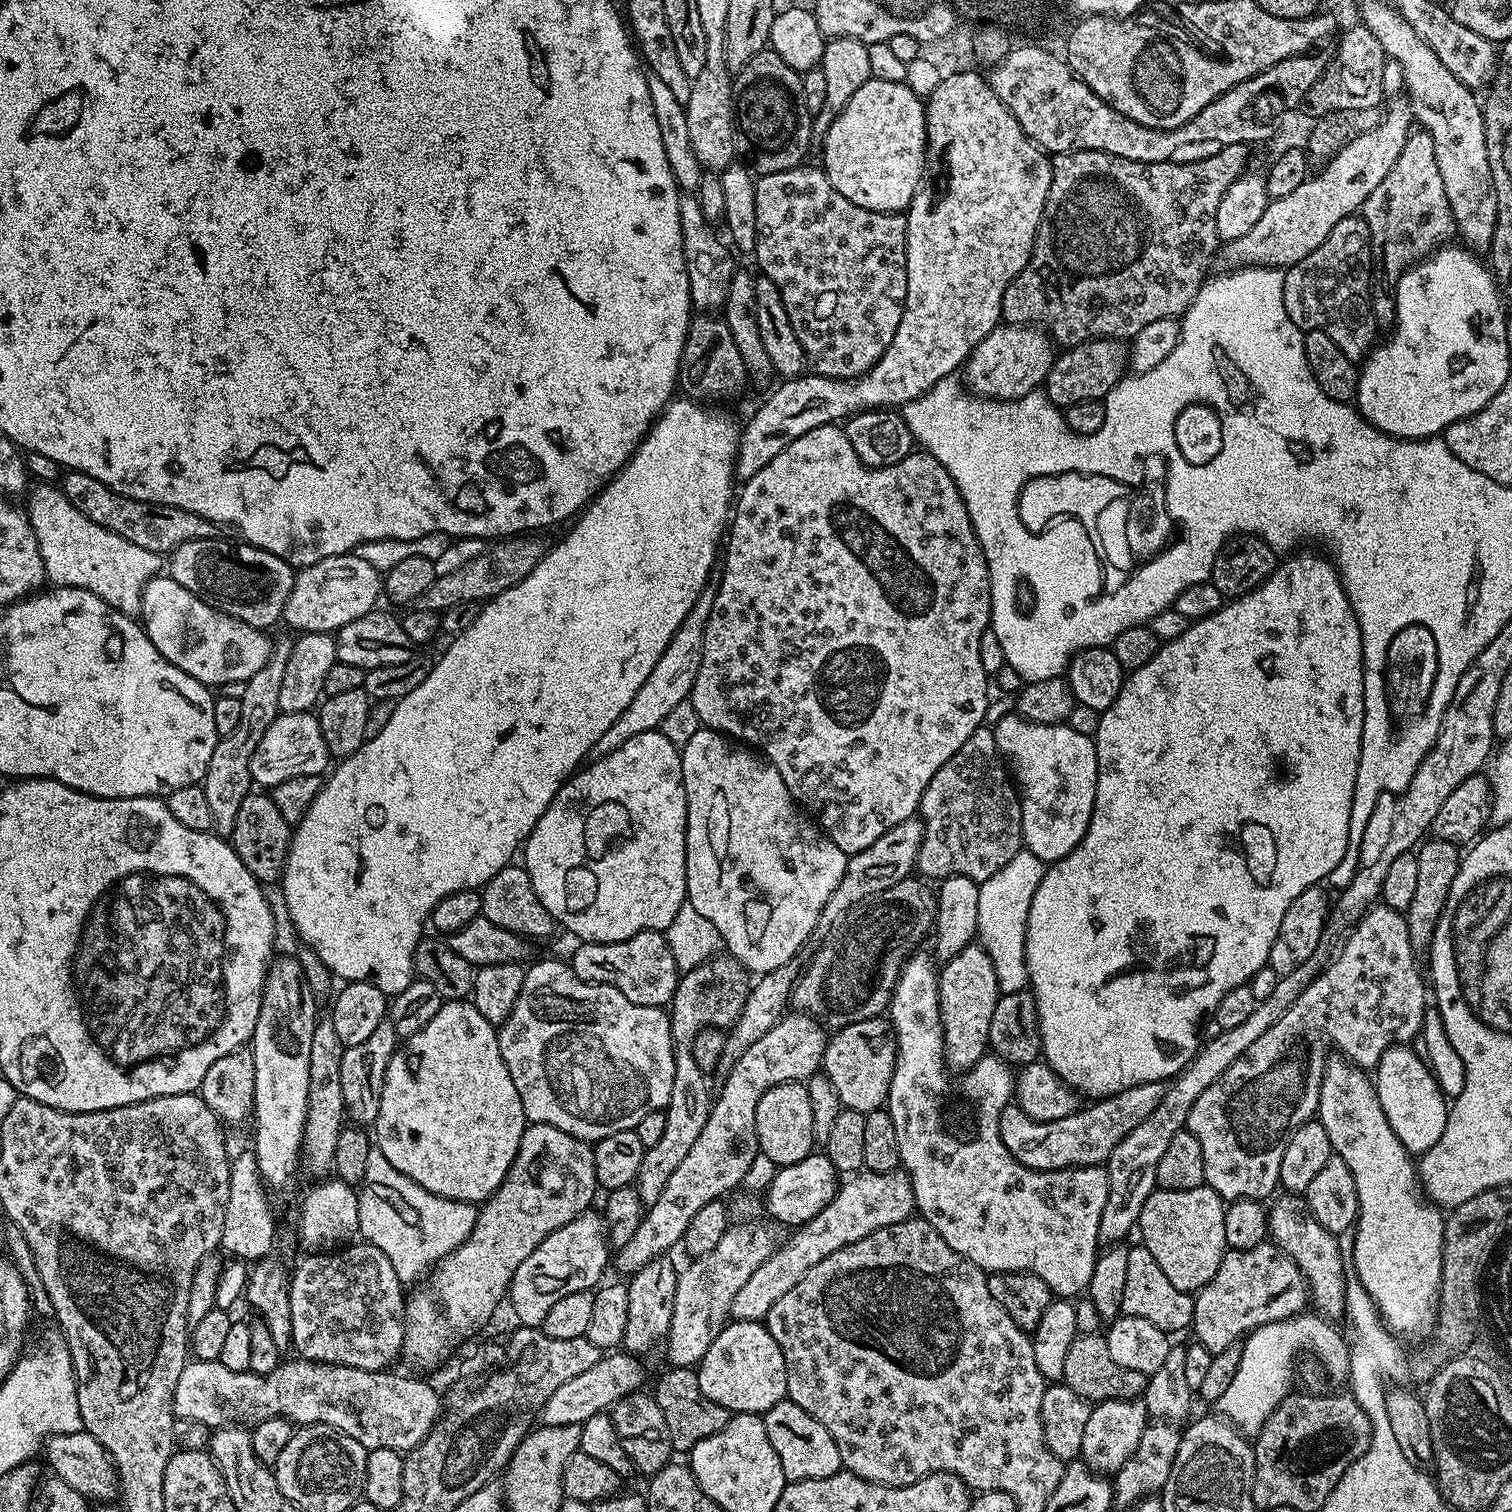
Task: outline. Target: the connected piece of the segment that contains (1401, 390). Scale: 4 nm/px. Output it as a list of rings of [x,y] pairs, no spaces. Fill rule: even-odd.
[[[1452,246],[1437,248],[1431,256],[1416,261],[1400,275],[1394,285],[1396,318],[1390,328],[1392,337],[1385,344],[1377,343],[1372,351],[1364,357],[1358,368],[1360,381],[1354,397],[1355,407],[1360,415],[1369,424],[1373,424],[1379,432],[1385,432],[1388,436],[1396,436],[1399,440],[1426,440],[1439,437],[1444,429],[1450,427],[1454,422],[1482,410],[1482,406],[1486,406],[1486,402],[1490,402],[1490,398],[1494,398],[1494,394],[1498,394],[1498,390],[1502,390],[1502,386],[1510,378],[1510,372],[1508,372],[1508,320],[1504,317],[1503,304],[1505,301],[1502,299],[1500,289],[1496,286],[1495,278],[1492,277],[1491,267],[1477,253],[1463,246],[1448,247]]]

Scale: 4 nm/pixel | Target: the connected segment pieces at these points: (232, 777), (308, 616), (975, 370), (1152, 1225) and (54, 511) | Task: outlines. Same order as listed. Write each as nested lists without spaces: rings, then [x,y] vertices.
[[[276,640],[272,646],[272,657],[248,680],[244,681],[246,694],[242,694],[242,722],[238,722],[233,732],[217,739],[214,754],[210,754],[210,766],[206,770],[202,787],[206,794],[206,803],[210,806],[212,827],[215,835],[231,837],[234,818],[238,818],[238,806],[242,806],[242,798],[246,798],[253,787],[250,774],[250,758],[254,750],[258,750],[258,742],[262,734],[266,734],[266,726],[274,722],[281,711],[278,706],[278,690],[282,686],[282,674],[286,674],[286,662],[290,658],[293,641]]]
[[[354,552],[342,556],[331,556],[322,558],[310,566],[299,569],[295,573],[296,581],[286,598],[284,607],[283,623],[296,628],[297,633],[301,632],[339,632],[342,626],[348,625],[358,617],[365,616],[377,605],[377,598],[381,597],[383,591],[382,574],[370,562],[358,558]]]
[[[1001,322],[968,356],[962,368],[963,383],[967,391],[990,400],[1017,400],[1043,385],[1054,359],[1052,348],[1054,344],[1047,331],[1036,326]]]
[[[1207,1186],[1194,1190],[1157,1190],[1146,1198],[1142,1206],[1142,1214],[1138,1225],[1138,1236],[1142,1239],[1142,1246],[1154,1254],[1158,1267],[1170,1278],[1171,1284],[1178,1286],[1178,1290],[1195,1294],[1206,1287],[1210,1278],[1218,1274],[1218,1266],[1222,1262],[1228,1248],[1226,1242],[1226,1202],[1212,1188]]]
[[[40,482],[35,487],[26,496],[26,515],[42,554],[47,583],[57,588],[90,590],[90,594],[98,594],[98,598],[110,607],[135,617],[140,610],[146,582],[161,571],[161,553],[142,550],[142,546],[126,542],[126,538],[98,526],[98,522],[90,522],[82,510],[74,510],[64,491],[56,484]]]

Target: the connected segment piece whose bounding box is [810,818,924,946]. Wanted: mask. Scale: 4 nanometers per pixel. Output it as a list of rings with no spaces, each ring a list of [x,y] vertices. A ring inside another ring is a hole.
[[[913,818],[906,822],[898,822],[898,826],[890,826],[890,830],[886,830],[886,834],[878,838],[878,842],[866,846],[866,850],[851,853],[848,857],[846,874],[842,874],[842,882],[838,882],[834,894],[830,894],[826,906],[822,906],[822,914],[810,937],[811,943],[816,946],[823,944],[852,909],[859,908],[865,900],[871,900],[882,890],[909,879],[916,867],[918,850],[922,846],[923,837],[924,821]]]

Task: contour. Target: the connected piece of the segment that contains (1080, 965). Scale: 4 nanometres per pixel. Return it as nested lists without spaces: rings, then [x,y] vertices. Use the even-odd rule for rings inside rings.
[[[1304,552],[1301,556],[1289,555],[1289,560],[1281,559],[1273,568],[1268,579],[1262,580],[1260,585],[1245,592],[1243,596],[1229,599],[1217,612],[1189,623],[1187,630],[1173,640],[1161,643],[1160,649],[1154,654],[1146,666],[1138,666],[1138,670],[1128,672],[1124,677],[1124,685],[1114,698],[1114,702],[1105,712],[1100,713],[1098,730],[1095,734],[1096,757],[1098,758],[1098,778],[1096,779],[1096,793],[1094,794],[1094,810],[1090,818],[1090,826],[1070,854],[1066,858],[1049,863],[1044,869],[1042,882],[1038,882],[1038,890],[1034,890],[1034,902],[1030,902],[1030,914],[1026,922],[1026,970],[1028,971],[1028,983],[1030,993],[1036,1001],[1037,1018],[1040,1029],[1040,1047],[1042,1049],[1042,1060],[1053,1069],[1071,1088],[1073,1092],[1079,1093],[1081,1097],[1103,1098],[1113,1096],[1122,1090],[1130,1090],[1134,1086],[1142,1086],[1146,1082],[1168,1082],[1180,1075],[1184,1068],[1196,1055],[1201,1043],[1200,1027],[1204,1019],[1215,1013],[1218,1002],[1222,997],[1230,994],[1238,986],[1248,984],[1252,976],[1258,974],[1268,963],[1270,946],[1278,934],[1278,926],[1282,926],[1282,914],[1290,910],[1290,902],[1302,894],[1302,890],[1319,885],[1327,881],[1330,870],[1342,862],[1342,858],[1348,849],[1350,838],[1350,810],[1352,799],[1356,789],[1356,781],[1362,772],[1360,754],[1364,751],[1364,647],[1362,646],[1362,634],[1358,626],[1358,618],[1346,598],[1346,590],[1340,581],[1340,573],[1336,571],[1335,564],[1331,559],[1323,555],[1315,556],[1312,552]]]

